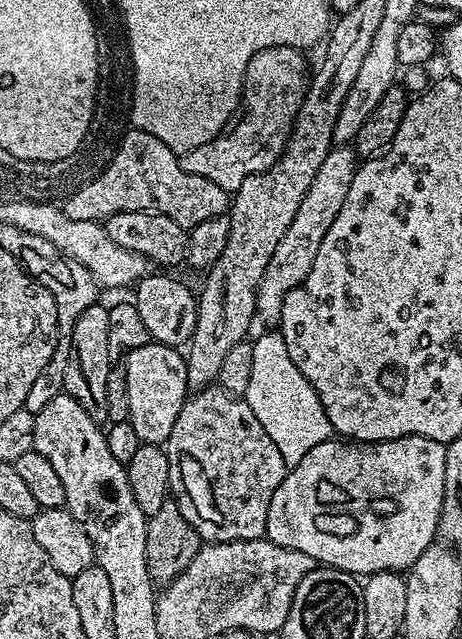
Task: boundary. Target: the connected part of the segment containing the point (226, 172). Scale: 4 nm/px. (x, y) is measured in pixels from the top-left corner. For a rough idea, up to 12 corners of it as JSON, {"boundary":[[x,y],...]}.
{"boundary":[[260,49],[235,118],[181,152],[184,173],[233,193],[282,154],[306,96],[305,54]]}

